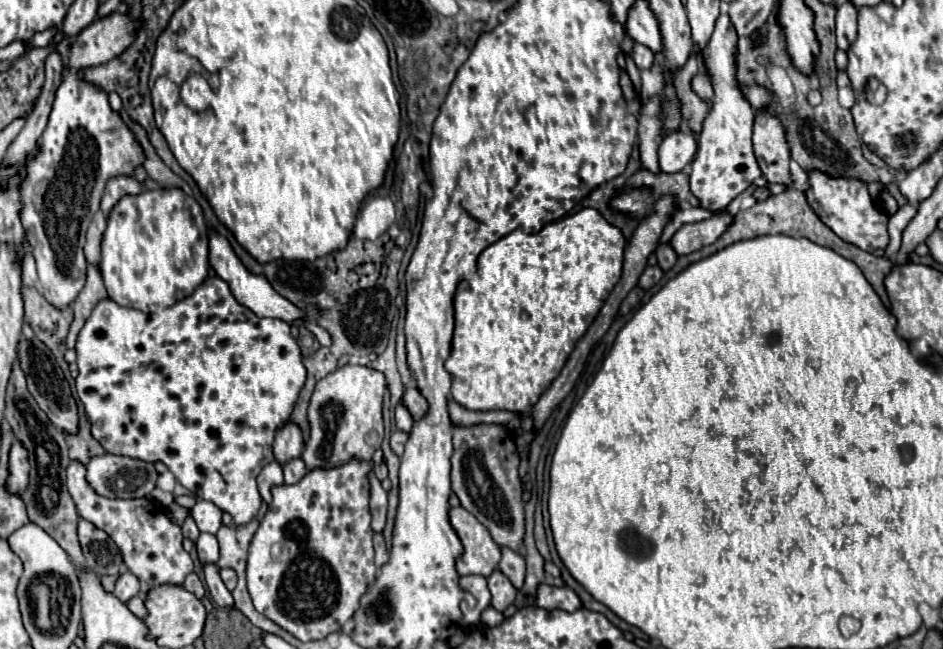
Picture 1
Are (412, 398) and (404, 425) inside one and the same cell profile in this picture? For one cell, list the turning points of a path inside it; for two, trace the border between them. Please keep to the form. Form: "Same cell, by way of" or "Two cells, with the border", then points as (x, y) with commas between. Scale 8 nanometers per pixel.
Two cells, with the border (400, 403), (403, 404), (403, 406), (405, 406), (405, 408), (410, 412), (410, 415), (413, 417), (413, 420), (415, 422)

